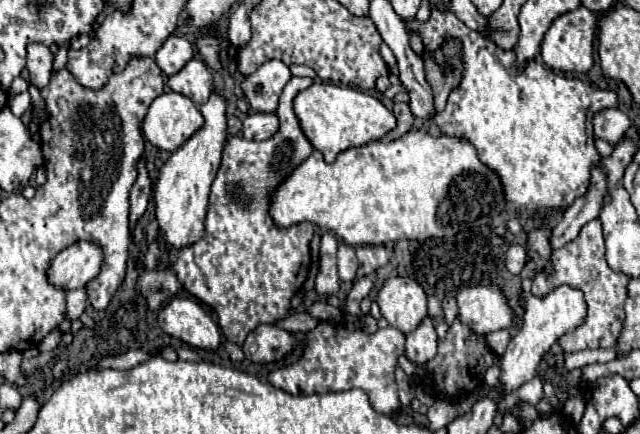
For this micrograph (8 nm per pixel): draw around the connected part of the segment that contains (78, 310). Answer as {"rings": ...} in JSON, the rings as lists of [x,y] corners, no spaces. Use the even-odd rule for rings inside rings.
{"rings":[[[77,288],[77,290],[67,292],[67,316],[71,320],[79,318],[83,314],[85,306],[87,306],[87,290],[85,288]]]}

